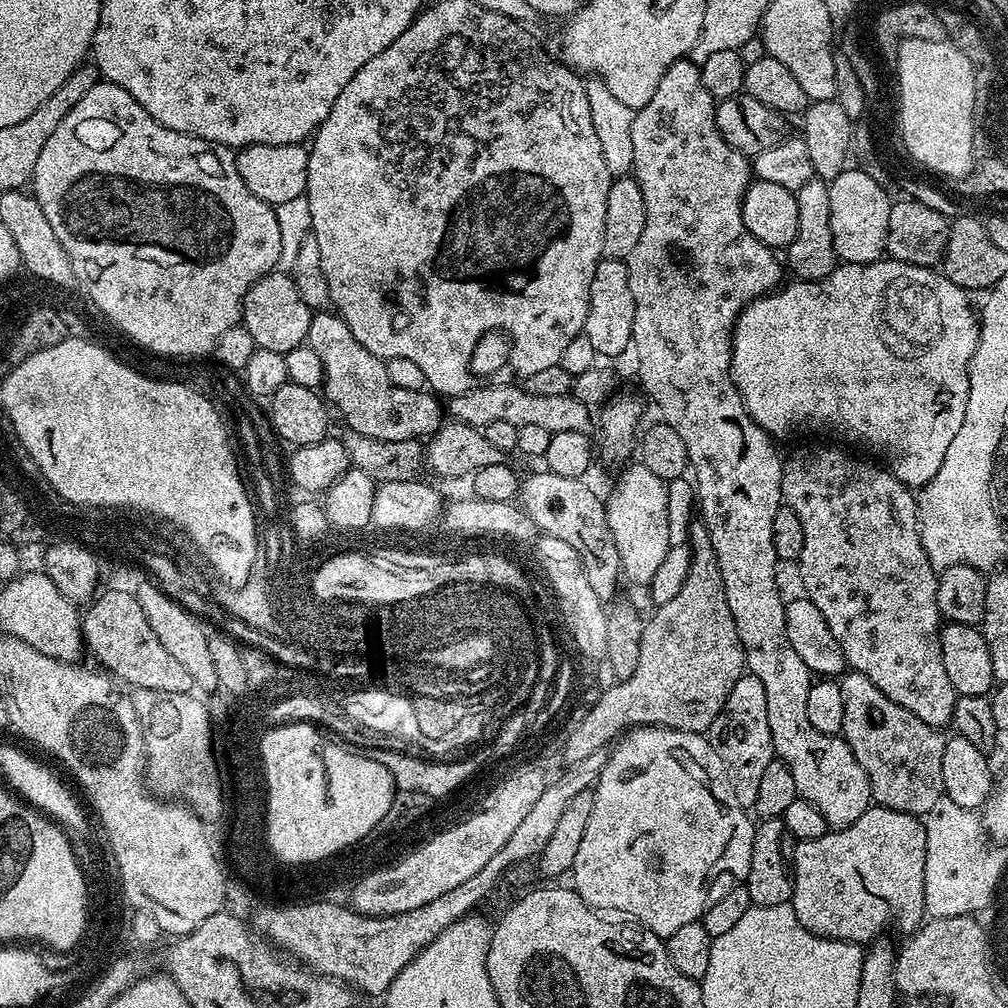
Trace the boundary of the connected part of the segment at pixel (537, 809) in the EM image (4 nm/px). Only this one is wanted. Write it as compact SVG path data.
M608 748L594 750L594 754L582 758L582 762L567 765L563 769L565 772L560 777L557 775L555 778L549 779L548 783L544 785L542 795L538 797L538 802L534 802L534 807L526 813L522 823L514 830L514 834L510 834L510 839L502 845L502 850L498 850L498 854L494 854L494 858L490 858L490 862L486 862L486 866L482 866L482 870L478 870L478 874L474 874L474 878L469 878L467 882L454 886L454 890L446 890L446 894L442 894L442 898L434 898L434 902L426 902L426 906L418 906L418 910L394 914L393 917L381 917L378 920L362 920L359 916L351 916L348 915L348 912L340 911L340 908L329 907L326 904L313 904L311 907L287 908L280 912L260 912L259 927L272 933L275 940L279 941L276 948L287 953L293 961L311 968L313 972L319 972L335 980L342 980L353 989L359 990L361 988L368 996L383 997L400 971L426 945L434 942L434 938L438 938L438 934L442 934L442 930L446 930L446 926L450 926L460 920L461 917L473 913L477 909L475 907L483 902L484 898L499 884L500 878L510 868L522 860L530 859L531 856L532 859L539 857L546 846L546 842L550 842L550 838L554 835L554 830L558 827L558 822L562 819L562 813L566 810L566 806L570 806L570 798L574 798L574 794L589 791L595 785L606 766L608 753Z

